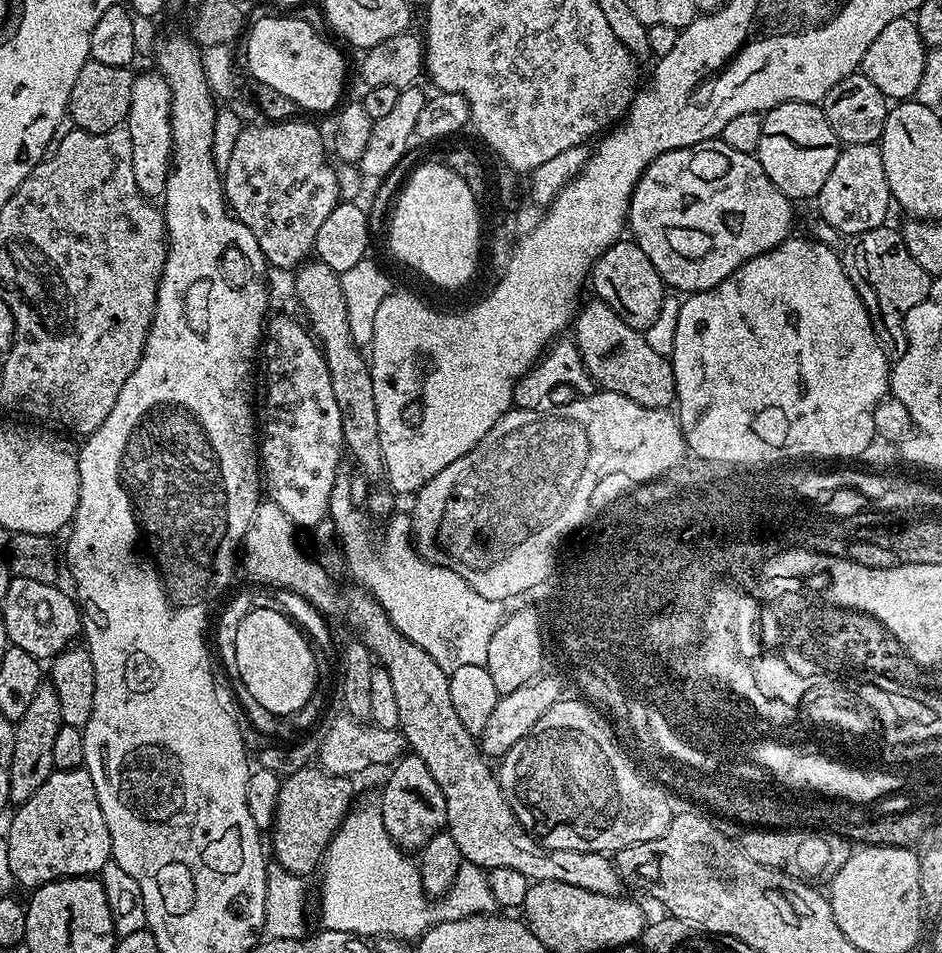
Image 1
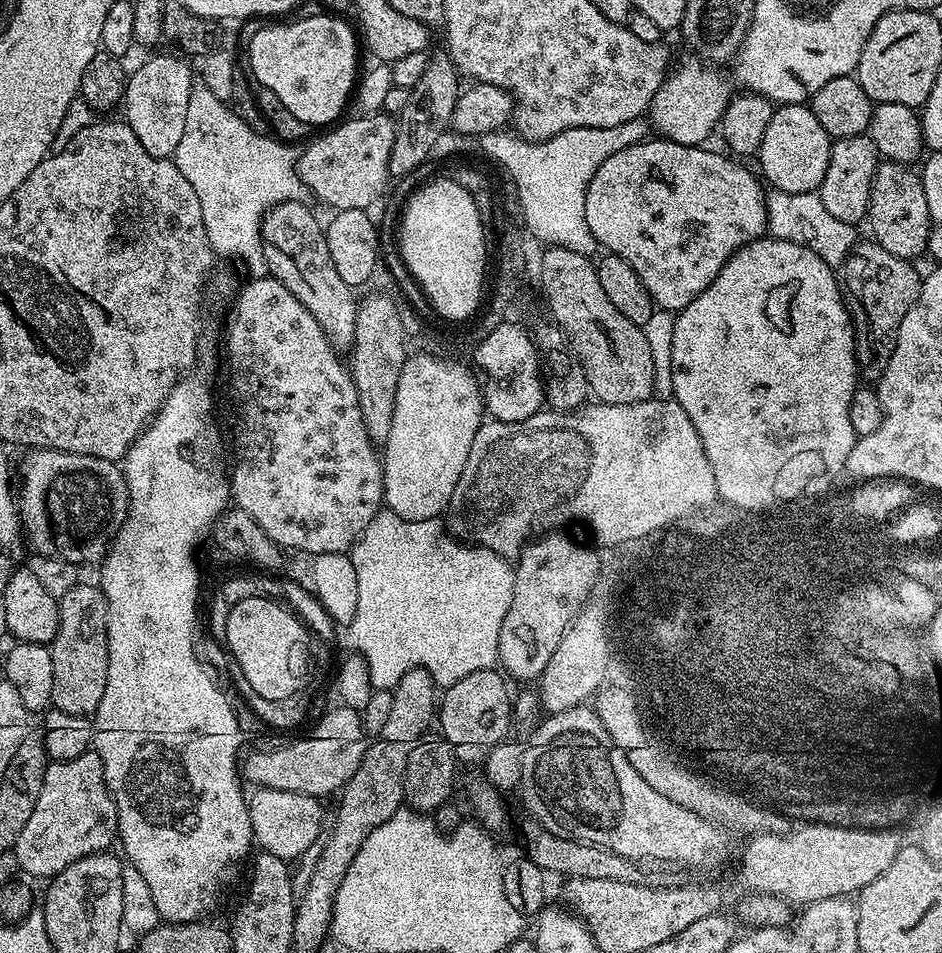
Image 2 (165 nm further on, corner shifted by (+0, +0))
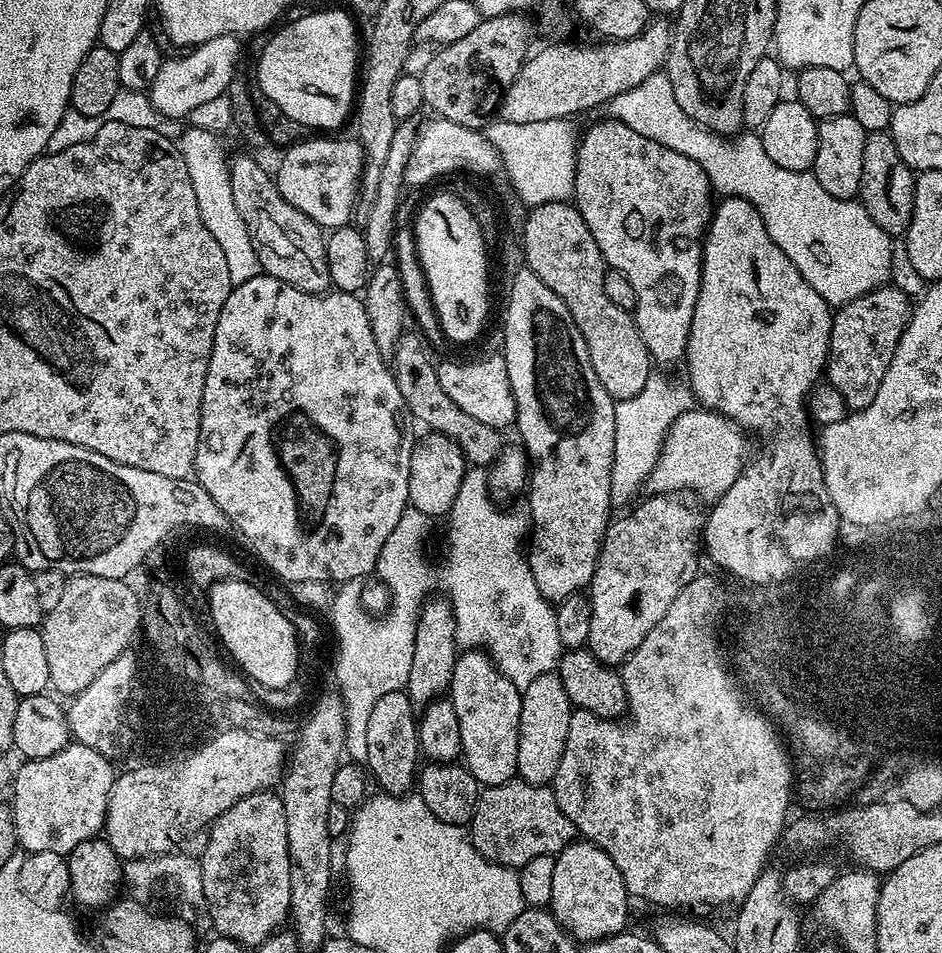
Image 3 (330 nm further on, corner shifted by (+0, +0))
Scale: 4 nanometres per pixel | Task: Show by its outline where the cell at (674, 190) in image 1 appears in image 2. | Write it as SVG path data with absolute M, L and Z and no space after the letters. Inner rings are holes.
M645 138L638 144L626 146L626 150L618 150L618 154L610 154L610 158L606 158L606 162L602 162L602 166L598 166L598 170L586 190L586 226L590 226L590 234L594 234L596 243L601 249L608 248L604 250L613 256L621 256L632 267L634 274L638 274L642 286L646 286L648 296L657 309L675 314L685 308L695 296L702 294L702 290L706 290L706 286L710 286L710 282L714 282L718 270L722 270L724 263L739 248L752 240L761 239L768 232L768 205L765 189L760 189L761 181L758 179L757 173L743 168L740 165L743 163L729 158L723 151L720 151L721 153L707 152L707 147L704 146L679 144L663 138L652 139Z

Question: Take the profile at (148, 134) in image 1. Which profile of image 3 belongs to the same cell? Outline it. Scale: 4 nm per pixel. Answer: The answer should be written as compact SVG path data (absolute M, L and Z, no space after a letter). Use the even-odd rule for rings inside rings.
M219 36L210 38L210 42L195 45L185 56L176 56L173 60L165 59L158 70L158 78L154 78L150 95L158 111L172 119L188 118L192 111L214 98L225 95L232 84L232 75L236 72L236 63L240 60L240 44L236 36Z

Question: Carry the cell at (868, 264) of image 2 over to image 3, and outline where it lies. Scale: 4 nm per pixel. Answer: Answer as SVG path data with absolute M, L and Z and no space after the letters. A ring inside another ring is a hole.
M892 287L876 288L835 309L828 343L826 380L842 394L849 409L862 410L874 402L874 394L878 394L886 370L890 370L890 358L894 358L894 350L898 350L898 342L912 317L913 305L910 300L908 304L907 294Z

